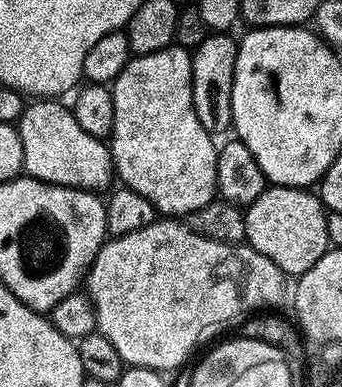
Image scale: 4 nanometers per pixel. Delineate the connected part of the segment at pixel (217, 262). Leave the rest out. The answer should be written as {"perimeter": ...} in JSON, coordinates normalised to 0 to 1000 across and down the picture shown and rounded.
{"perimeter":[[[456,566],[433,587],[409,587],[409,597],[363,602],[354,612],[313,620],[272,682],[263,685],[263,700],[249,718],[246,736],[257,749],[263,775],[275,783],[281,824],[287,827],[284,858],[310,868],[316,886],[327,886],[327,897],[339,897],[339,907],[357,920],[357,930],[371,946],[401,948],[406,953],[456,953],[465,959],[488,959],[485,953],[520,959],[541,946],[532,941],[538,941],[567,910],[576,915],[594,894],[623,884],[629,873],[649,866],[635,866],[635,860],[649,860],[658,850],[678,848],[681,840],[684,848],[705,842],[722,819],[751,811],[757,804],[798,801],[804,793],[813,793],[801,788],[819,786],[833,767],[839,775],[842,747],[836,757],[836,726],[842,729],[839,708],[825,705],[819,690],[807,690],[807,680],[795,680],[795,669],[760,659],[760,649],[749,649],[734,633],[716,628],[705,633],[643,628],[640,623],[591,612],[582,602],[564,602],[529,568]]]}

